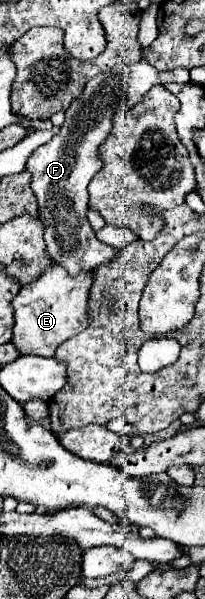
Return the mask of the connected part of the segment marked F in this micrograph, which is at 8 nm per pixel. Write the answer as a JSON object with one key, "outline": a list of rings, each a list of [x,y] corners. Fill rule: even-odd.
{"outline":[[[145,59],[125,67],[115,67],[107,73],[101,73],[99,77],[93,77],[85,85],[85,91],[79,95],[79,99],[75,99],[73,105],[67,109],[61,131],[53,135],[49,143],[37,147],[31,153],[27,161],[27,171],[33,175],[31,189],[37,195],[39,219],[45,225],[47,255],[53,265],[63,267],[71,277],[93,271],[97,265],[111,261],[117,253],[113,247],[101,243],[95,237],[95,231],[87,221],[87,185],[103,165],[97,157],[97,149],[111,131],[111,117],[115,115],[115,111],[129,109],[131,105],[139,103],[143,93],[147,93],[153,85],[171,81],[189,83],[189,71],[157,71]]]}

